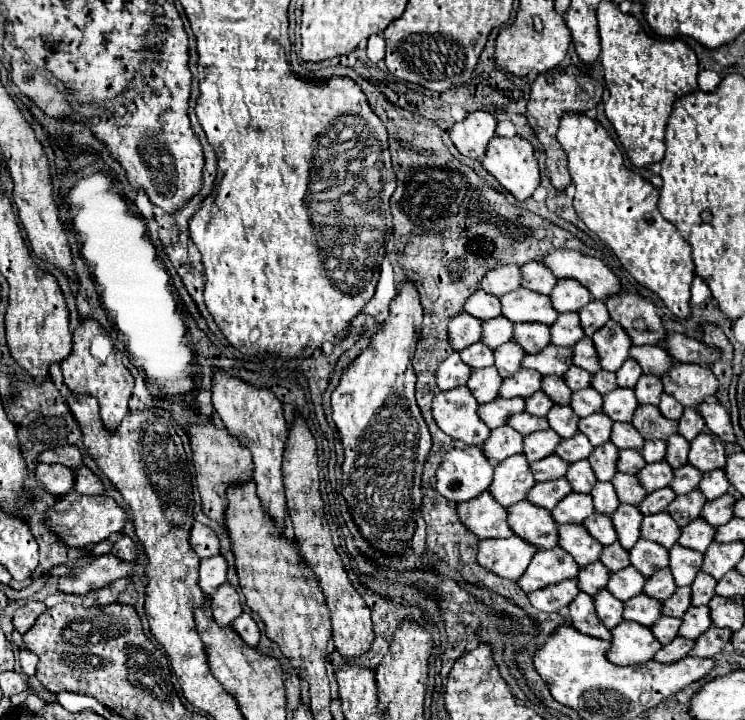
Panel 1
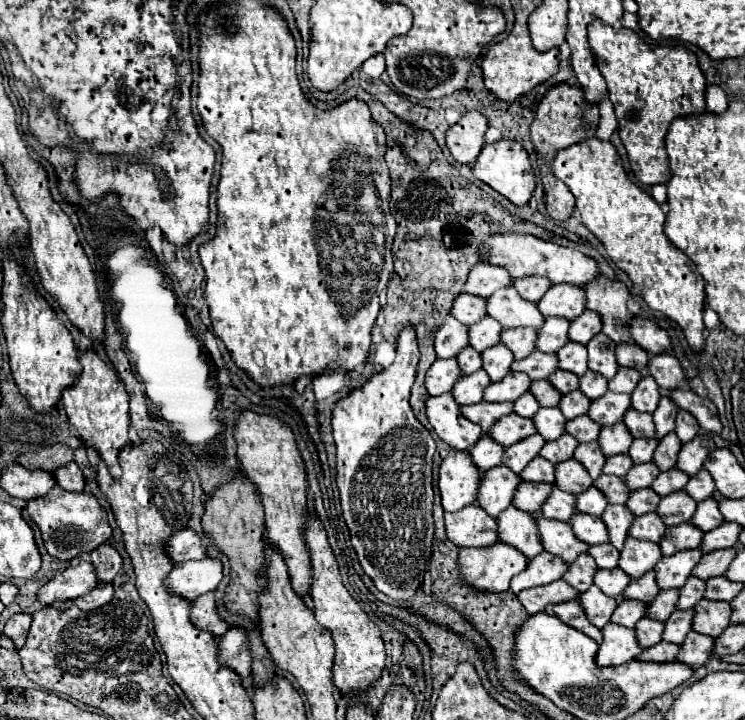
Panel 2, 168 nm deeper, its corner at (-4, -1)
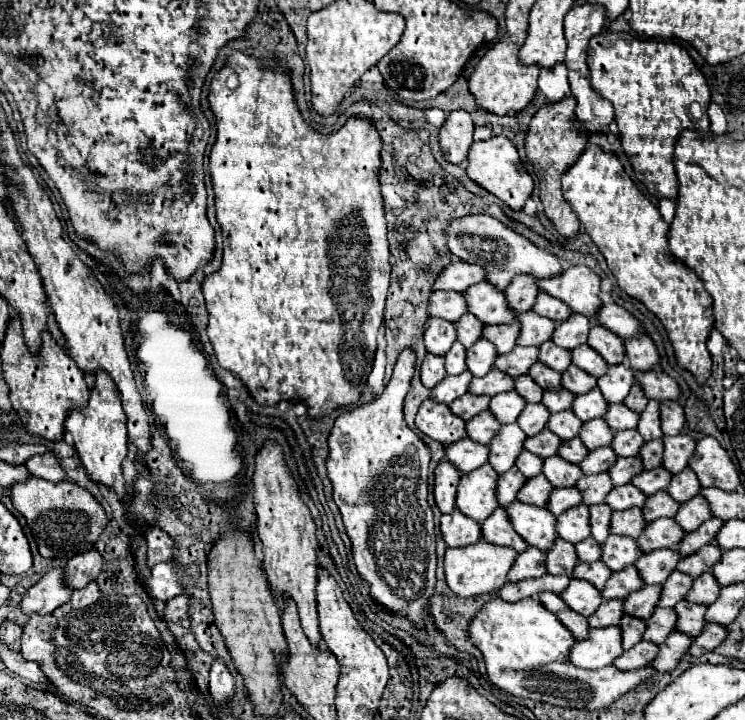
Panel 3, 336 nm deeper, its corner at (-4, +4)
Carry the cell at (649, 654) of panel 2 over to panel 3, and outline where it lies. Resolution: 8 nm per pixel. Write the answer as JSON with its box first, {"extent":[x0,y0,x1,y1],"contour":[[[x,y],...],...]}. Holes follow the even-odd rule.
{"extent":[614,642,658,670],"contour":[[[638,642],[634,648],[622,652],[622,656],[618,656],[614,660],[614,666],[616,668],[622,668],[622,670],[634,670],[634,668],[642,668],[642,666],[648,666],[658,654],[658,646],[652,644],[652,642]]]}

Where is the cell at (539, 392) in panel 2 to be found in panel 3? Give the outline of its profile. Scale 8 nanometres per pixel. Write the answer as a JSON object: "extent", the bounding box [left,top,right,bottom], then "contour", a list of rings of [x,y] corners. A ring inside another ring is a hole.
{"extent":[514,374,542,402],"contour":[[[528,374],[514,378],[514,390],[516,390],[526,402],[540,402],[540,400],[542,400],[542,388],[538,388],[538,384],[536,384]]]}

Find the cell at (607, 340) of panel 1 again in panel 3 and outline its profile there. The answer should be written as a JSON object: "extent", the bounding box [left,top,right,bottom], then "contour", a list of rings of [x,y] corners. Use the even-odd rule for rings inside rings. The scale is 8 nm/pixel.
{"extent":[572,344,608,378],"contour":[[[582,344],[582,346],[578,346],[578,348],[572,350],[572,364],[578,366],[580,370],[588,372],[594,378],[604,376],[606,370],[608,370],[608,364],[604,362],[604,358],[596,350],[588,348],[586,344]]]}

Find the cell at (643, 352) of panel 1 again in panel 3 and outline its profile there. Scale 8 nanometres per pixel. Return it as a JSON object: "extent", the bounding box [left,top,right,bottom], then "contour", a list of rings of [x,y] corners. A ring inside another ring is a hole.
{"extent":[586,324,624,366],"contour":[[[598,324],[592,326],[586,344],[590,348],[594,348],[606,360],[606,364],[610,364],[610,366],[624,362],[624,344],[622,344],[622,338],[616,336],[614,332],[610,332],[604,326],[598,326]]]}

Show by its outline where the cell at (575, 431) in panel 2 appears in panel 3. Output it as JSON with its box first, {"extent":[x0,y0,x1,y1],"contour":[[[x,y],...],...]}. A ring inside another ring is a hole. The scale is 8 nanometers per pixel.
{"extent":[546,410,582,440],"contour":[[[562,410],[558,414],[552,414],[550,420],[546,422],[546,428],[554,432],[560,440],[570,440],[578,436],[580,426],[582,426],[582,420],[578,420],[578,416],[572,410]]]}

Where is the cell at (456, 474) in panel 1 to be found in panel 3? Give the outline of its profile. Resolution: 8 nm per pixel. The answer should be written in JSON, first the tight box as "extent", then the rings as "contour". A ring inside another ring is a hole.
{"extent":[434,460,460,514],"contour":[[[442,460],[434,470],[434,500],[442,514],[450,514],[456,508],[456,486],[460,482],[460,472],[448,462]]]}

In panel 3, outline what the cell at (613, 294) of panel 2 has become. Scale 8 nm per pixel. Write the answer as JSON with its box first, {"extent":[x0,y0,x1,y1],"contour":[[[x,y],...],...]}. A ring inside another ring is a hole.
{"extent":[538,266,602,320],"contour":[[[570,266],[566,268],[566,272],[554,278],[538,280],[540,292],[548,292],[550,296],[570,306],[572,312],[580,312],[590,320],[596,318],[596,312],[602,306],[598,298],[598,288],[600,278],[586,266]]]}

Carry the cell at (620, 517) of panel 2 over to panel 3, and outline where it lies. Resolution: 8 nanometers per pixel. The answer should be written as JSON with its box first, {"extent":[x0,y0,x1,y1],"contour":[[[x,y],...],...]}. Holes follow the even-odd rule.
{"extent":[590,504,612,544],"contour":[[[606,504],[590,506],[590,532],[598,544],[602,544],[602,540],[606,540],[610,534],[610,516],[612,510]]]}

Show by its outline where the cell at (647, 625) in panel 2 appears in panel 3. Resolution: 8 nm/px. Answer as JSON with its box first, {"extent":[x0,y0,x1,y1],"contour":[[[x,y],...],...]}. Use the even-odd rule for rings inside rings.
{"extent":[620,616,646,650],"contour":[[[622,616],[620,630],[622,630],[622,648],[630,650],[634,644],[638,644],[642,640],[646,624],[634,616]]]}

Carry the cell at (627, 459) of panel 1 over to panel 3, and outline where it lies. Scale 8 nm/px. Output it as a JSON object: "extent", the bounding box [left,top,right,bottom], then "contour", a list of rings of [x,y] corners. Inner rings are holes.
{"extent":[580,446,616,474],"contour":[[[610,446],[606,448],[596,448],[592,452],[588,452],[586,460],[582,460],[580,468],[582,474],[600,474],[600,472],[608,472],[608,468],[614,464],[616,454]]]}

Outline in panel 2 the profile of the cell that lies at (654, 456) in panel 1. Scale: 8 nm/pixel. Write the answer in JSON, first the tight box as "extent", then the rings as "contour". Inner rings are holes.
{"extent":[628,439,658,465],"contour":[[[634,439],[634,443],[630,445],[628,455],[632,457],[632,461],[634,461],[636,465],[650,463],[656,447],[658,447],[658,439]]]}

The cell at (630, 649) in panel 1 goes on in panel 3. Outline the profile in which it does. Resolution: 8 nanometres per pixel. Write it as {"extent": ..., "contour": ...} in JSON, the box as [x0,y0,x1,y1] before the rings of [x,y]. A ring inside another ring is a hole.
{"extent":[570,626,622,668],"contour":[[[618,626],[592,628],[590,636],[582,642],[574,642],[570,648],[570,662],[578,668],[604,668],[622,654],[622,636]]]}

